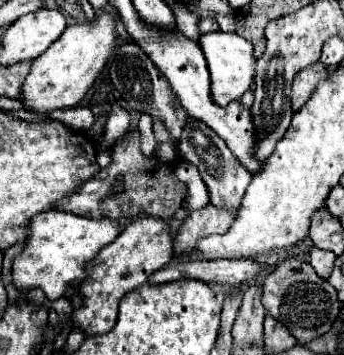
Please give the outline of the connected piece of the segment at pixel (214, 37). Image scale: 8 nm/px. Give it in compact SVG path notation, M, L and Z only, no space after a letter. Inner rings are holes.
M223 31L203 33L199 37L199 45L209 65L213 101L217 101L217 105L229 105L231 101L241 99L241 95L251 87L253 75L255 75L257 61L253 57L253 45L235 33L223 33Z

